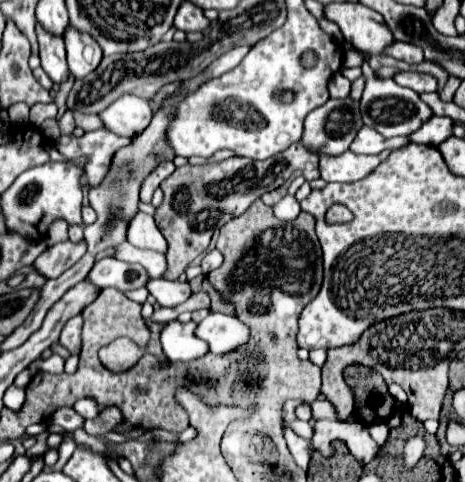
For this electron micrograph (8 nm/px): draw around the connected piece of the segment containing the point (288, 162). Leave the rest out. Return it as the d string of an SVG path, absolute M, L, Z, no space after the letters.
M301 142L291 144L287 150L271 156L269 160L249 160L241 156L231 156L221 162L209 164L185 164L175 168L175 172L161 182L161 190L165 194L161 206L157 206L153 218L157 228L167 240L167 280L177 280L181 272L201 254L207 250L211 236L217 228L221 228L229 218L241 216L257 198L265 192L279 188L285 180L293 176L293 172L301 170L305 180L319 178L317 156L313 156Z

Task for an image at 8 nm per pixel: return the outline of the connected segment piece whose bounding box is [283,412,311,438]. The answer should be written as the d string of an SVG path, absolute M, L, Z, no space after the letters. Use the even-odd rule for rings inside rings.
M283 412L283 428L291 428L295 434L303 436L303 438L311 438L311 424L309 422L299 422L297 418L295 420L289 420L291 412Z

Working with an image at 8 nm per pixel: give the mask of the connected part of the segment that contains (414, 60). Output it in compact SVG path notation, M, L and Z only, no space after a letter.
M391 42L383 50L383 54L393 56L393 58L399 58L399 60L405 60L405 62L411 62L411 64L419 64L423 60L421 48L417 48L413 44L405 44L405 42Z

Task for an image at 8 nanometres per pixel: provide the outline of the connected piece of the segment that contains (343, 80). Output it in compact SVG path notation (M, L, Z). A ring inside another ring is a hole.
M337 72L329 81L328 90L331 98L346 98L350 95L351 81Z

